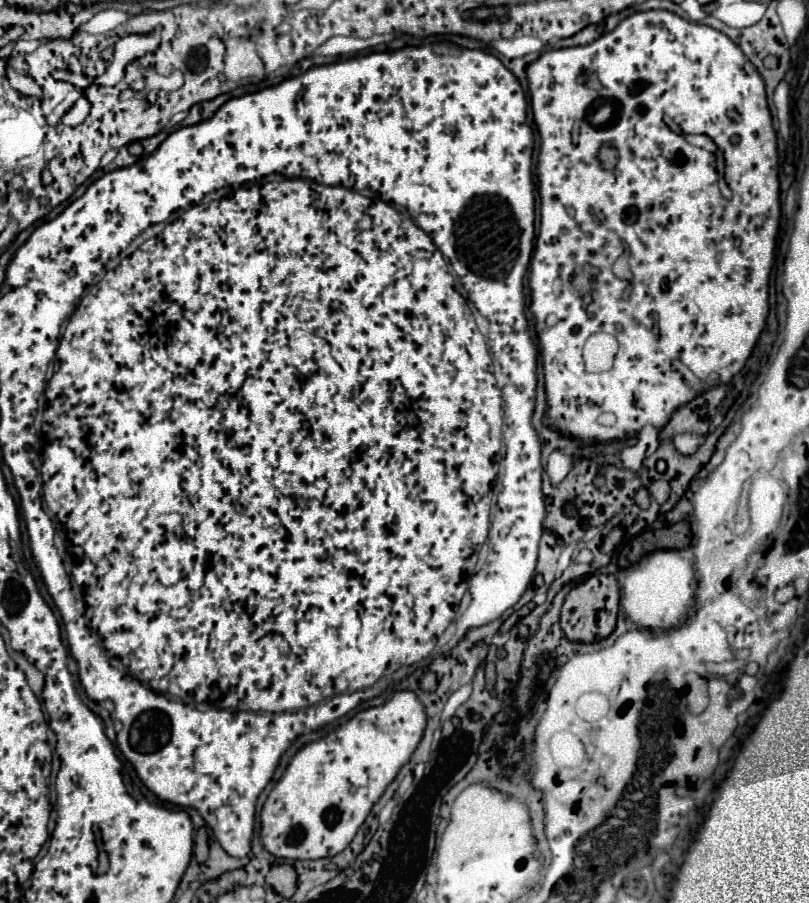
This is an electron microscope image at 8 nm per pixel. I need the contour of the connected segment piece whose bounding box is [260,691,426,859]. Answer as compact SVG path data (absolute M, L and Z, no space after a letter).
M396 691L384 705L364 709L364 711L356 713L350 721L346 721L344 725L340 725L336 731L332 731L330 735L326 735L326 737L318 739L318 741L312 741L312 743L304 745L304 747L290 759L290 763L288 763L288 767L286 767L282 779L274 785L274 789L270 791L270 795L268 795L268 799L266 799L264 807L262 807L262 813L260 813L260 823L262 823L262 827L260 827L260 839L262 839L262 843L264 843L264 849L266 849L268 853L272 853L274 857L280 857L280 859L324 859L324 857L334 857L334 855L338 855L340 851L344 851L344 849L350 845L350 841L354 839L358 827L360 827L360 825L364 823L364 819L368 817L372 805L380 799L380 795L384 793L384 789L392 783L392 779L396 777L396 773L400 771L400 767L402 767L404 763L408 763L410 755L414 753L416 745L418 745L420 739L422 739L424 727L426 727L426 709L424 709L422 701L416 697L416 693L414 693L414 691Z

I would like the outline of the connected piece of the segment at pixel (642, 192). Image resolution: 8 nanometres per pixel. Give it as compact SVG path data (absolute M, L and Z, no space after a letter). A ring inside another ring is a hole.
M638 11L628 15L618 23L618 27L596 41L582 45L582 47L568 47L568 49L554 49L544 55L540 55L534 63L528 65L528 83L530 83L530 101L532 101L532 113L534 123L540 133L540 153L538 153L538 191L540 191L540 231L536 239L536 249L530 265L530 289L532 289L532 305L530 311L536 319L536 335L542 349L542 363L544 363L544 379L546 379L546 419L550 425L556 425L560 431L590 443L590 441L610 441L610 439L622 439L626 435L638 433L646 423L652 423L654 427L662 427L670 415L684 403L696 397L696 389L692 383L686 381L686 377L680 371L680 365L688 367L692 375L696 375L700 381L710 381L712 375L716 375L714 383L728 383L732 375L736 375L746 359L750 357L752 347L758 341L760 331L766 325L768 315L768 279L770 269L774 261L774 241L778 233L780 223L780 189L778 189L778 153L776 153L776 133L772 129L772 117L766 103L766 91L764 81L756 67L746 59L746 55L740 51L740 47L730 41L724 33L686 21L678 17L672 11ZM582 69L594 69L600 89L590 89L582 83L578 83L578 75ZM736 111L740 115L740 121L734 121L728 113ZM660 115L672 117L676 123L680 123L680 129L684 133L694 135L708 135L714 139L716 147L724 153L724 177L732 191L732 199L726 201L718 191L718 173L716 173L716 157L710 151L704 151L700 147L690 145L688 141L682 141L682 137L662 121ZM608 143L616 147L618 151L618 163L614 169L602 169L602 161L598 159L600 147ZM624 253L630 253L632 261L629 261L631 271L634 273L634 281L618 281L612 277L612 263ZM616 325L622 329L616 331ZM606 331L614 333L614 337L620 337L620 349L614 359L614 365L610 371L604 373L588 373L582 363L582 347L586 339L592 333Z

